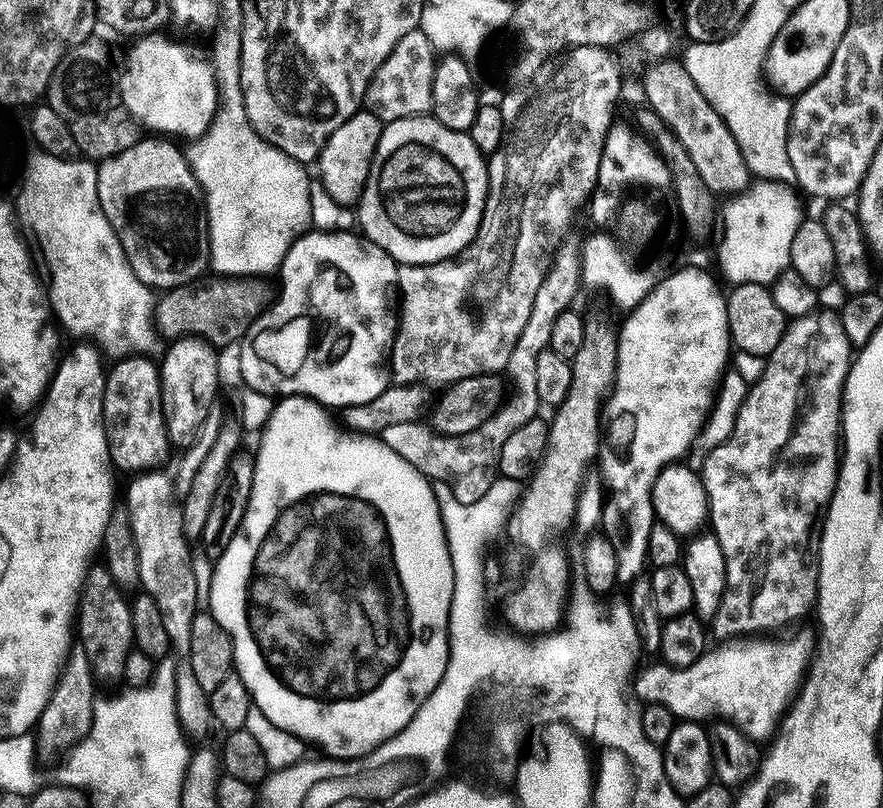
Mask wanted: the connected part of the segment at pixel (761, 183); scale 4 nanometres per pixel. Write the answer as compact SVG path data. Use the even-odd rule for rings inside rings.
M760 178L749 183L743 190L738 191L722 204L722 232L724 228L724 242L720 246L720 268L729 280L729 285L763 284L771 285L778 274L789 267L790 242L794 242L794 230L798 230L802 219L800 200L795 187L778 179Z

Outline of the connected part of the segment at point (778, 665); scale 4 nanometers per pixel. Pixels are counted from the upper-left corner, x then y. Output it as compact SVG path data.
M800 632L789 640L764 639L768 638L736 638L721 643L721 648L705 651L688 668L650 669L649 678L656 680L651 699L667 705L681 721L720 721L732 725L750 740L764 742L777 731L794 693L805 679L804 667L812 656L812 636Z

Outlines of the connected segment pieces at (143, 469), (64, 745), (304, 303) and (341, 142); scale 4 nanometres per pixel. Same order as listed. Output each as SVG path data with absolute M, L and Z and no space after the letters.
M129 357L120 358L115 361L116 364L107 369L106 379L104 381L104 433L108 439L108 458L113 469L124 472L132 472L131 474L145 474L164 466L168 460L168 448L170 449L170 441L168 438L168 427L164 421L164 403L162 402L162 394L160 393L160 370L155 363L151 364L151 359Z
M73 647L57 687L52 692L52 697L48 700L48 705L44 708L34 732L34 752L39 759L41 756L44 760L63 761L77 744L88 737L92 729L94 711L92 684L94 685L92 667L83 648Z
M360 234L350 238L350 272L354 278L326 278L326 274L314 274L314 270L296 270L281 264L278 276L284 279L284 285L238 344L243 383L273 398L307 396L319 402L326 396L326 406L333 402L343 402L345 406L365 404L378 398L390 384L389 360L398 323L394 307L397 271L392 256Z
M361 110L355 112L346 122L342 122L342 126L338 126L338 130L334 130L328 135L327 140L321 146L318 157L318 165L320 164L318 180L328 191L330 198L334 198L334 202L352 206L359 201L361 194L364 193L372 159L383 129L384 124L375 114Z

